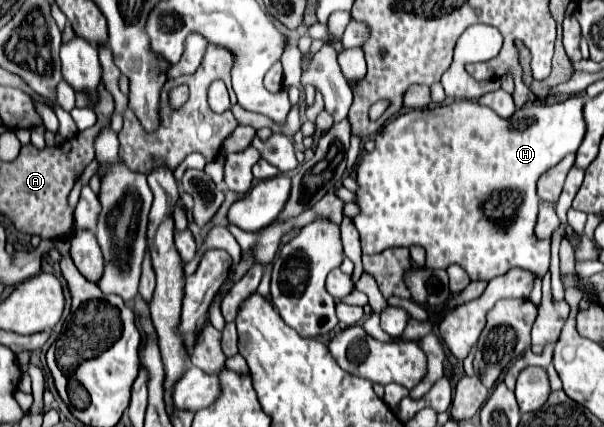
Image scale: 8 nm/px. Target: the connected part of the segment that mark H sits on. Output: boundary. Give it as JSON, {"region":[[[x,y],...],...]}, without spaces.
{"region":[[[571,96],[565,102],[555,102],[555,104],[531,104],[531,106],[527,104],[523,110],[517,110],[509,120],[503,120],[491,108],[479,106],[477,102],[471,102],[471,100],[461,100],[461,102],[453,102],[449,106],[437,106],[431,110],[411,110],[411,112],[401,114],[395,120],[391,120],[377,134],[375,150],[365,154],[365,158],[357,166],[357,182],[359,182],[357,204],[361,206],[361,214],[355,216],[353,222],[361,236],[363,254],[377,254],[377,252],[381,252],[385,248],[393,248],[393,246],[409,248],[413,244],[419,244],[427,250],[427,262],[425,262],[427,268],[447,268],[449,264],[459,264],[461,268],[465,268],[465,272],[471,276],[471,280],[493,280],[495,276],[503,276],[511,268],[525,268],[539,276],[535,280],[535,288],[531,292],[531,302],[539,304],[541,302],[541,278],[549,270],[551,240],[537,240],[533,234],[533,226],[537,220],[537,208],[539,208],[537,182],[539,182],[541,174],[545,174],[549,168],[559,164],[569,152],[577,152],[577,148],[583,142],[585,132],[587,132],[587,124],[583,118],[583,106],[585,106],[585,100],[581,96]]]}

